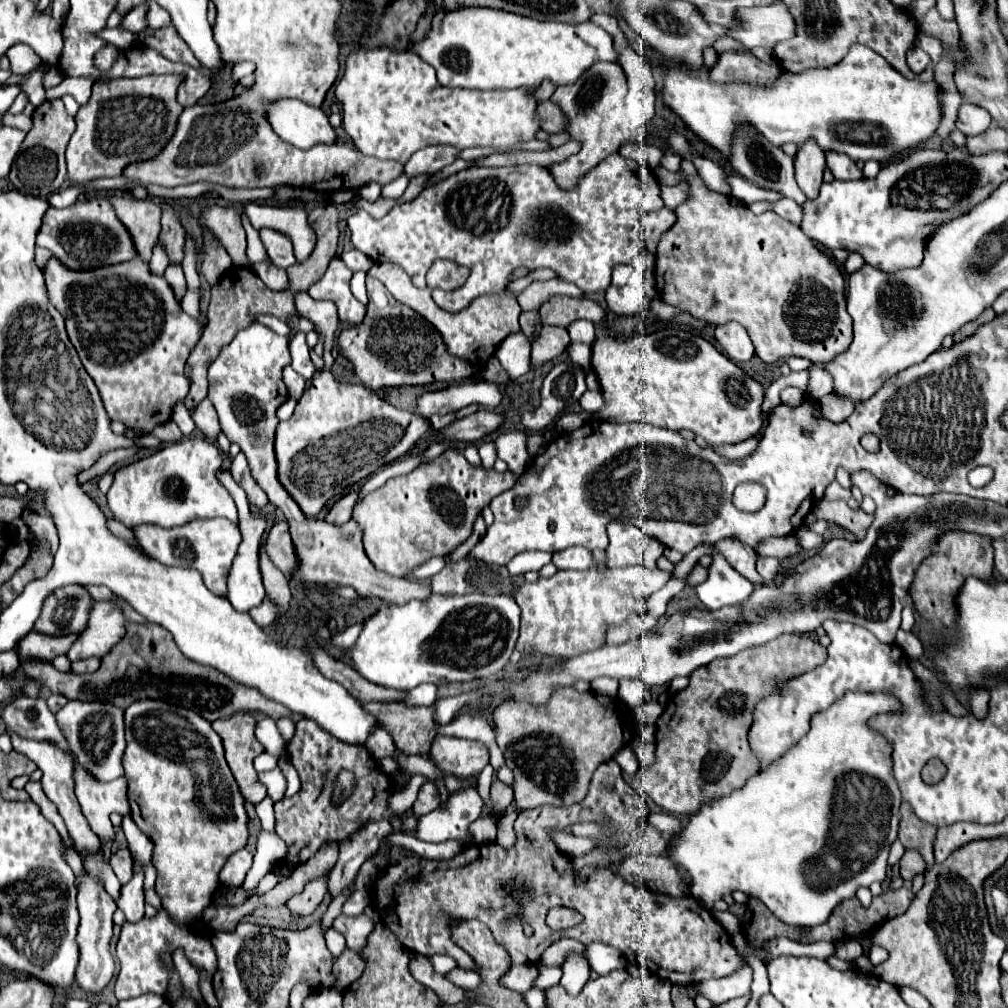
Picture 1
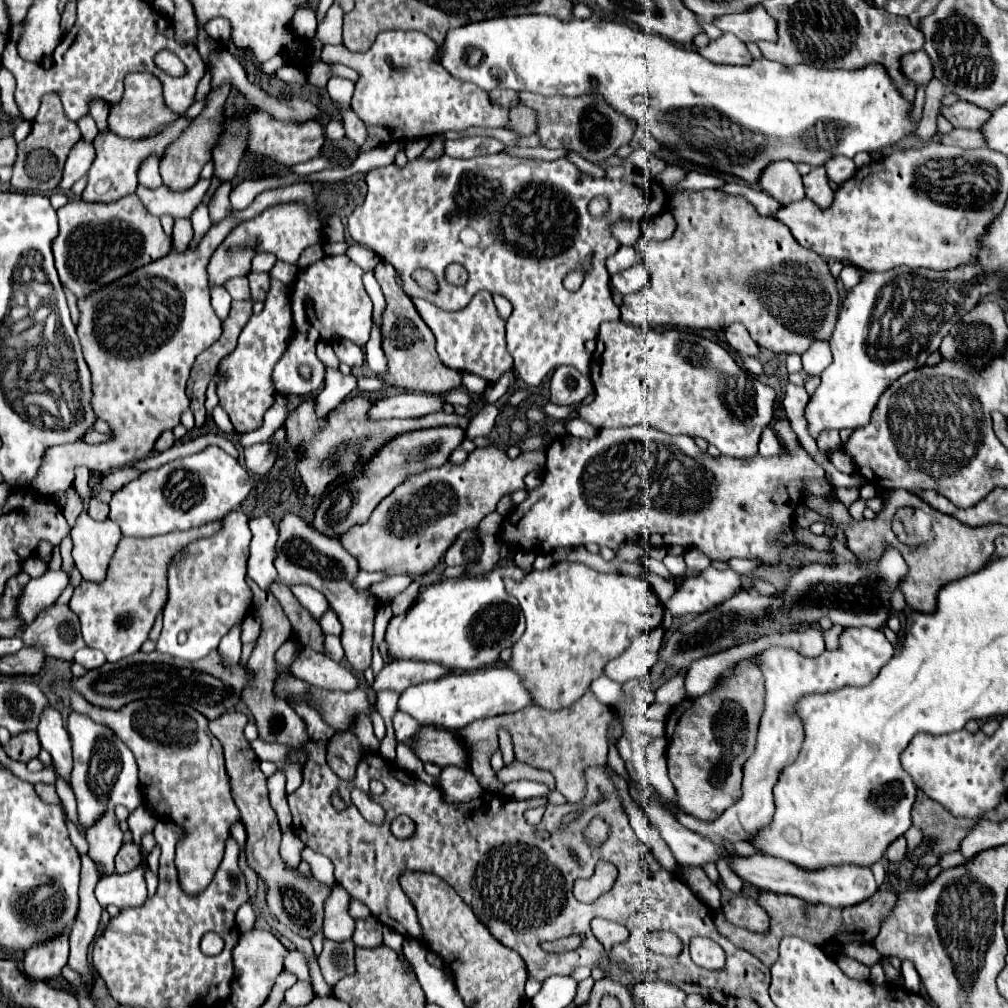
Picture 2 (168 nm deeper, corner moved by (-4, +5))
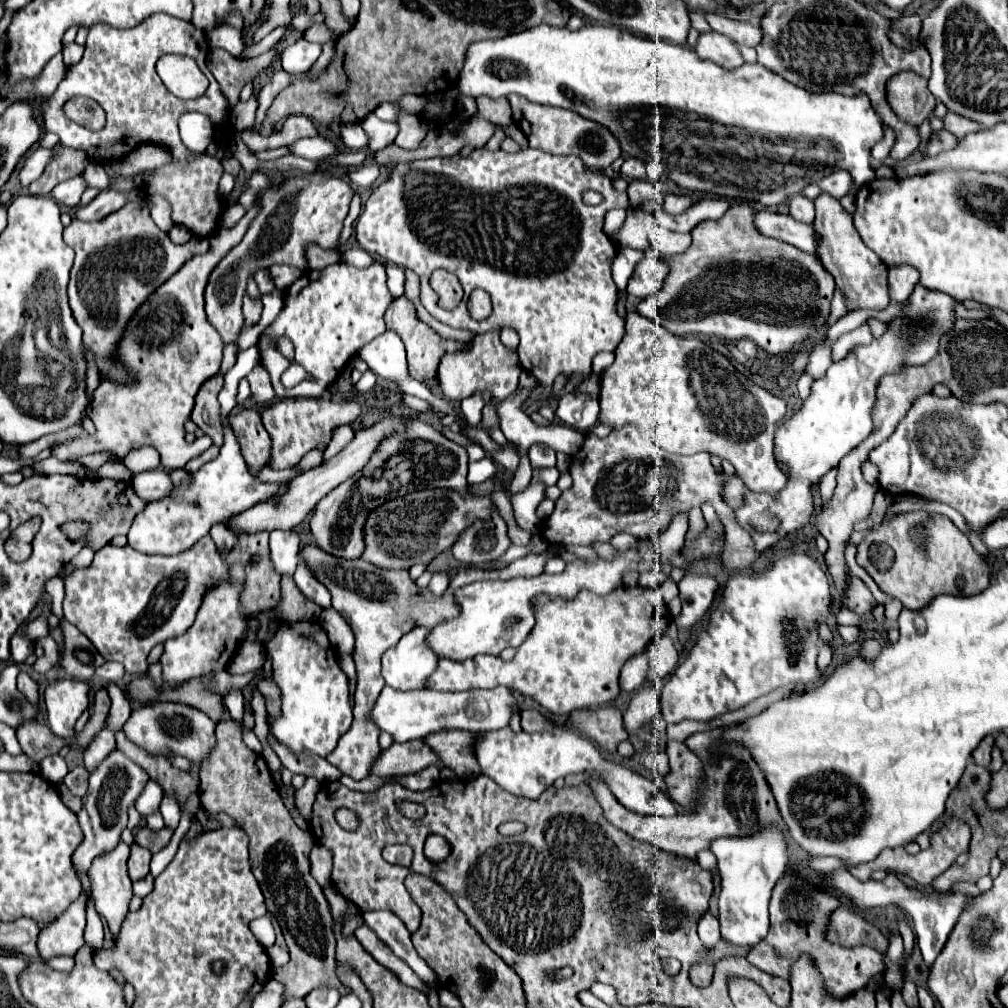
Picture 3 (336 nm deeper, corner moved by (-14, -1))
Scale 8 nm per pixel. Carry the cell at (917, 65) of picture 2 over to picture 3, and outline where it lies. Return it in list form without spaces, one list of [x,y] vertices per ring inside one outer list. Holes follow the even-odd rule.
[[[901,72],[887,82],[887,102],[911,126],[919,126],[935,108],[935,98],[927,82],[915,72]]]

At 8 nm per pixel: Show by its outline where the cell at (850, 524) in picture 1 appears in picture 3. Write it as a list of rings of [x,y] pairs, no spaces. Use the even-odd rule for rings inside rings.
[[[905,512],[893,516],[883,526],[873,528],[871,534],[861,540],[857,564],[869,572],[869,576],[885,594],[901,600],[901,604],[909,610],[925,608],[939,594],[973,596],[989,586],[989,570],[985,560],[973,550],[969,538],[947,516],[941,514]],[[909,524],[923,524],[923,528],[927,528],[927,540],[923,544],[913,542],[909,536]],[[881,544],[887,544],[895,554],[891,568],[885,572],[877,570],[869,558],[869,548]]]

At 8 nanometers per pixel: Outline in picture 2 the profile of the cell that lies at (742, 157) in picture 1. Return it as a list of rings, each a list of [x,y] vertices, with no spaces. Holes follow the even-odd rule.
[[[777,160],[763,168],[759,176],[759,186],[781,204],[791,204],[805,198],[801,174],[791,160]]]

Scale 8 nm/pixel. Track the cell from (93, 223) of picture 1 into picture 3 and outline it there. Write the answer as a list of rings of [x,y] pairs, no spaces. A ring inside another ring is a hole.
[[[127,202],[127,206],[101,222],[73,220],[65,228],[63,238],[75,250],[67,296],[73,318],[83,330],[81,346],[97,356],[95,366],[103,378],[115,384],[131,384],[135,378],[115,358],[119,338],[123,338],[123,330],[131,320],[131,314],[135,314],[135,310],[139,310],[139,306],[187,260],[197,254],[205,254],[209,250],[209,240],[193,236],[183,246],[173,244],[151,220],[145,202]]]

